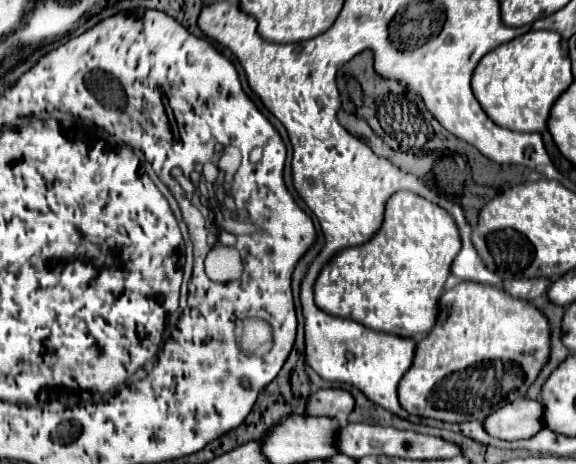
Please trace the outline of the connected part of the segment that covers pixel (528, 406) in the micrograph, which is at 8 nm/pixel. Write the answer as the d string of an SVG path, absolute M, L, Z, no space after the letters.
M530 399L508 403L484 419L484 431L496 439L514 441L536 435L542 425L542 405Z

